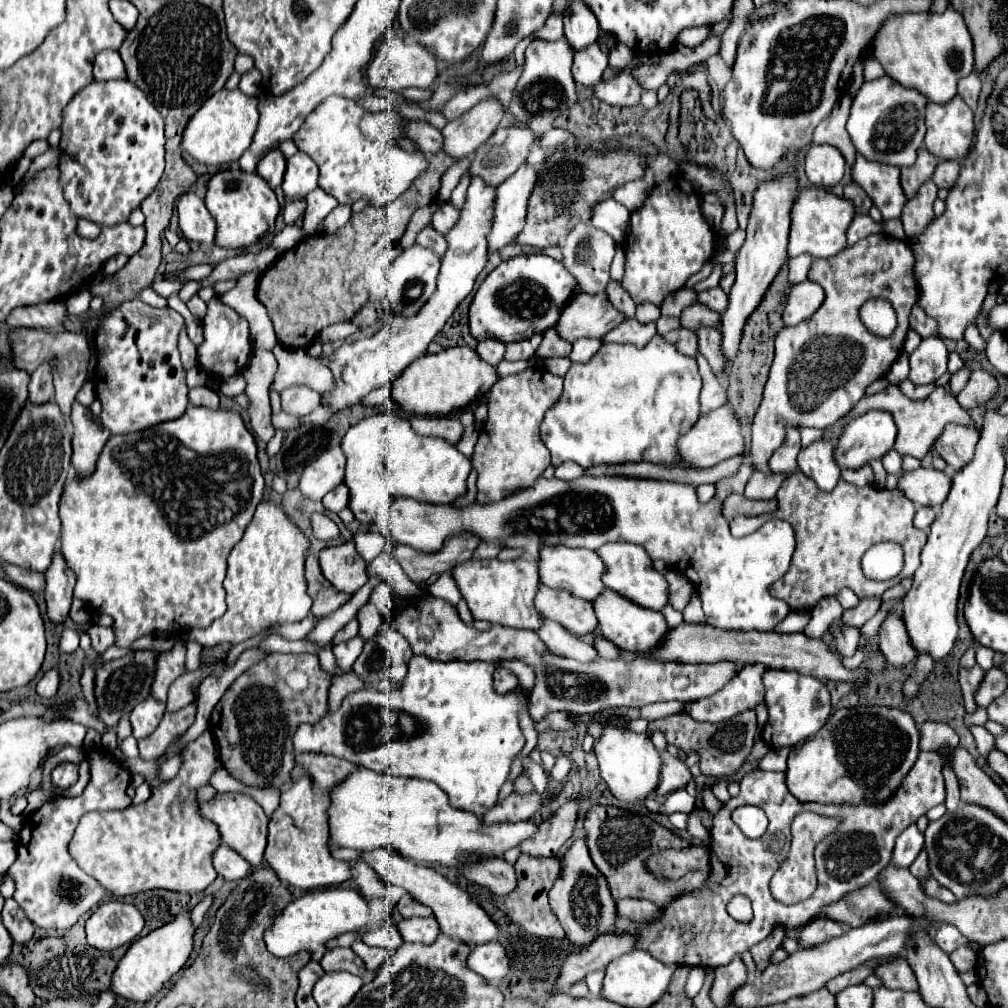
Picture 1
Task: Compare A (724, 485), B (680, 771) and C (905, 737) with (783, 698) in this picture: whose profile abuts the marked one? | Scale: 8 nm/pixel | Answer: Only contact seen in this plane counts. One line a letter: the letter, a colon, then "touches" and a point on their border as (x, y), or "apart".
A: apart
B: apart
C: touches (817, 732)

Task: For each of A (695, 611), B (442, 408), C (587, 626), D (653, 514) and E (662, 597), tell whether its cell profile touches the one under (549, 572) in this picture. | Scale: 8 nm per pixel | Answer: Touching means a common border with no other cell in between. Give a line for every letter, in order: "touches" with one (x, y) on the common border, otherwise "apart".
A: apart
B: apart
C: touches (566, 592)
D: touches (564, 546)
E: touches (605, 565)

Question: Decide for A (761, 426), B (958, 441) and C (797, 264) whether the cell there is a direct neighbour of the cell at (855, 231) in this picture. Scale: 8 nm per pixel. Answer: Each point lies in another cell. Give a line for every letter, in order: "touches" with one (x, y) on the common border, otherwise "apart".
A: touches (864, 238)
B: apart
C: apart

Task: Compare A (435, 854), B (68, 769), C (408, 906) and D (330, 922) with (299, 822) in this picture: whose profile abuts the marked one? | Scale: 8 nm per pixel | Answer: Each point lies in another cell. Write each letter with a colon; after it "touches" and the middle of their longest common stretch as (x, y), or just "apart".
A: touches (328, 821)
B: apart
C: apart
D: touches (315, 889)

